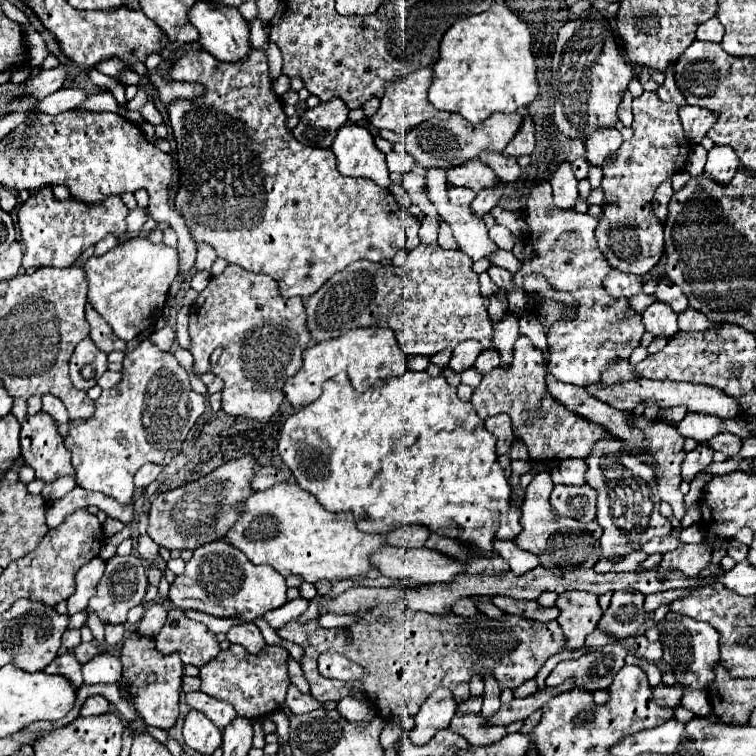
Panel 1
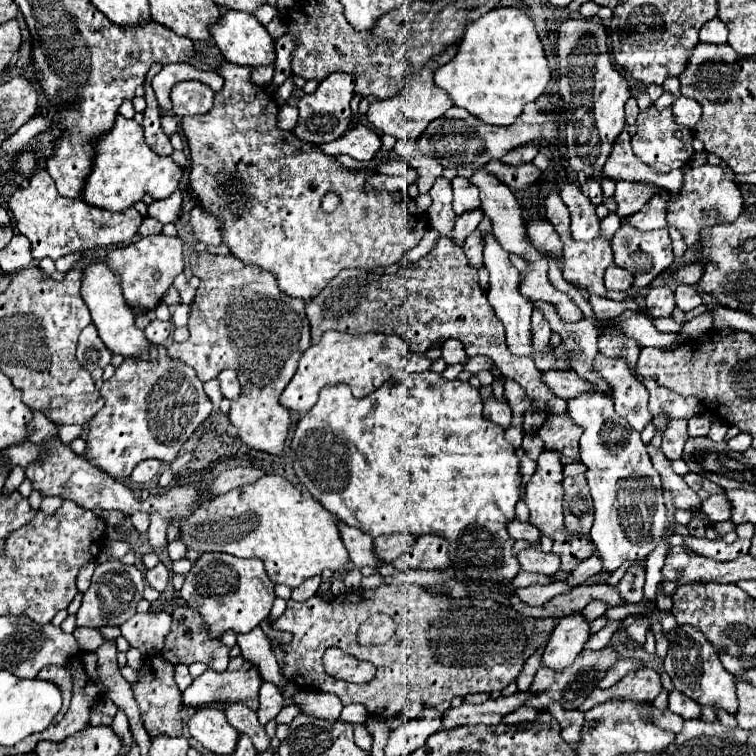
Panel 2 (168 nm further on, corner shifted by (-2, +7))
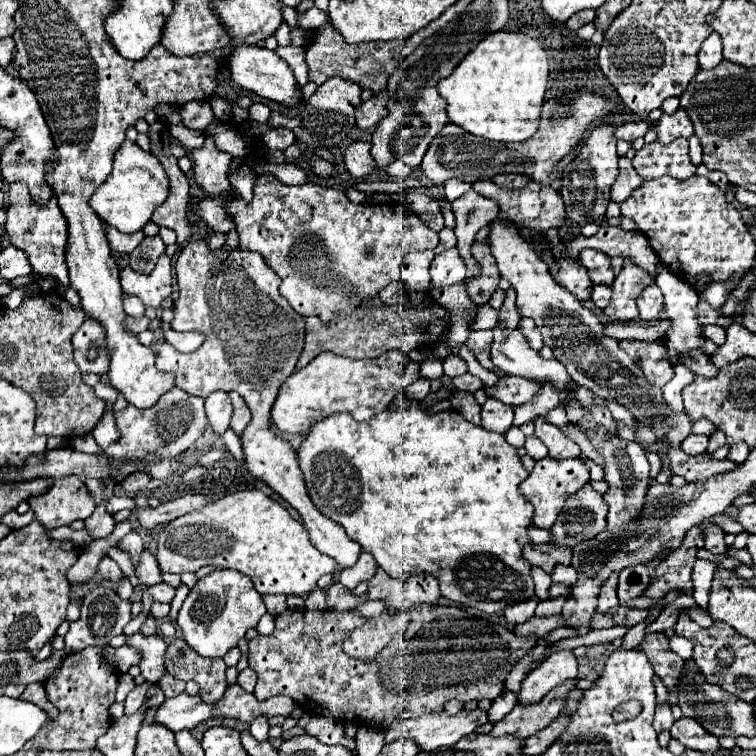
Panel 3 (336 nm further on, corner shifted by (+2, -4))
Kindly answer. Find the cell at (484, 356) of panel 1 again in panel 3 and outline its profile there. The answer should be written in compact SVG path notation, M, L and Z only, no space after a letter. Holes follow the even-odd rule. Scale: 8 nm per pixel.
M463 374L463 376L457 376L457 378L453 378L453 386L457 388L457 390L469 390L469 392L477 392L479 388L483 388L483 382L477 378L477 376L473 376L473 374Z

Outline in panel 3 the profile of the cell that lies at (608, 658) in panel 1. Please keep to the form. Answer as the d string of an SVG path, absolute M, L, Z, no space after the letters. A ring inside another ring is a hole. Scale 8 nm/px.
M579 678L565 680L557 688L553 688L543 700L533 704L521 704L517 702L515 708L499 722L493 724L491 734L503 736L503 734L515 734L521 738L527 738L535 734L537 730L547 728L551 722L555 722L561 712L567 708L567 696L573 688L577 688Z

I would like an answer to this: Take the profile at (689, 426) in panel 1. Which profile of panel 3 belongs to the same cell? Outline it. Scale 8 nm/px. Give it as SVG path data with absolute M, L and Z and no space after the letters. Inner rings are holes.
M689 434L687 440L683 440L681 444L683 452L691 454L691 456L697 456L697 454L703 454L707 450L707 436L701 436L701 434Z

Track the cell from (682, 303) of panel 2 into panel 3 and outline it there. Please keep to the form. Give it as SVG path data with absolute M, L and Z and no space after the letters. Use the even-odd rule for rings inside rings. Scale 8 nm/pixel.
M699 302L697 304L697 320L699 320L701 326L705 326L705 324L719 324L723 328L727 328L729 324L735 322L733 316L731 318L723 318L721 312L719 310L713 310L707 302Z

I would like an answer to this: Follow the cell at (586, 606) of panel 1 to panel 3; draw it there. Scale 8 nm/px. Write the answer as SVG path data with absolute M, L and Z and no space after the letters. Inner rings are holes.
M573 650L551 652L537 668L533 668L523 680L517 700L523 704L539 702L547 692L551 692L561 682L577 676L577 658Z

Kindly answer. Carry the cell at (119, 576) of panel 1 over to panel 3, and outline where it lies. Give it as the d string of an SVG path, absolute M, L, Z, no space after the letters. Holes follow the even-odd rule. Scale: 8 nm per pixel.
M93 588L85 598L81 606L81 616L77 622L71 622L69 632L65 634L65 652L81 652L87 646L107 646L109 640L117 634L123 634L125 624L131 620L131 600L123 600L117 592L111 592L111 588Z

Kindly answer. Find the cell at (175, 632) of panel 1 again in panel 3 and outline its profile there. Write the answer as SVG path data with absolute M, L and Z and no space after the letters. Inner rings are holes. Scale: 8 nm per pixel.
M175 638L165 654L165 668L171 676L181 680L195 680L201 690L199 696L205 702L217 702L225 688L225 662L221 658L203 658L193 652L183 638Z

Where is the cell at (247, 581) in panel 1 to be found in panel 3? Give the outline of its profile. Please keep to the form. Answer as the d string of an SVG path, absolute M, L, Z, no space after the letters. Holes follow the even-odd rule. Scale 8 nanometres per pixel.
M213 570L211 574L197 580L197 584L189 590L179 616L177 626L185 642L201 656L207 658L223 658L233 646L245 638L249 628L255 628L261 616L265 614L265 604L261 594L251 584L251 578L243 572L235 570Z

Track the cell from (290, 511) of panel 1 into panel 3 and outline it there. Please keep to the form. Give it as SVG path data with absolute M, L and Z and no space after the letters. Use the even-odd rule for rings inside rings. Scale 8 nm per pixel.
M261 490L225 494L207 508L169 522L157 540L157 562L163 572L173 574L193 572L205 564L233 568L251 576L259 594L285 596L307 596L317 580L337 566L311 544L305 526Z

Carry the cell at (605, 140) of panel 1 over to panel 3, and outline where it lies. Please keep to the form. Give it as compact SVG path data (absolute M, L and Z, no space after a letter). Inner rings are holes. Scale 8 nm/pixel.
M621 156L619 158L619 174L617 174L615 184L611 186L611 200L623 202L627 196L631 196L631 192L635 192L635 188L639 188L639 184L643 184L643 178L637 176L631 160Z

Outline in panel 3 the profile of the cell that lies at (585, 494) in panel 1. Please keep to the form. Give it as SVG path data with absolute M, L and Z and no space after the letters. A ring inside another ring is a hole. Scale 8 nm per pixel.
M583 486L563 506L551 528L555 546L575 546L595 538L605 528L607 504L591 486Z

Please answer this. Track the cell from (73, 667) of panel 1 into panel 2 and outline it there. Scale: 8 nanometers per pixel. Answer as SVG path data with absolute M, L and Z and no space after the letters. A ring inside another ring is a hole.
M49 665L47 669L43 669L39 673L39 679L51 681L59 687L61 695L63 695L63 707L59 711L59 715L63 717L69 709L69 701L71 701L71 677L67 675L67 665Z

